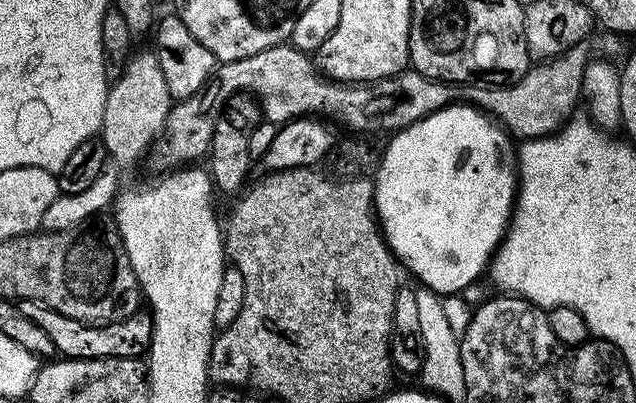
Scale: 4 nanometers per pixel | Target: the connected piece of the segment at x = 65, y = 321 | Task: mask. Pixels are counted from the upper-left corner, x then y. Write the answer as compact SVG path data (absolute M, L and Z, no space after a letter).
M19 300L18 306L34 325L42 325L46 329L50 341L54 341L57 352L65 359L135 359L147 352L152 344L152 321L147 314L137 313L129 319L119 319L117 323L93 325L83 323L74 317L66 317L41 303Z

